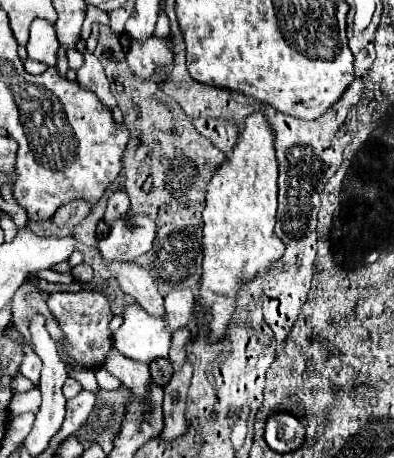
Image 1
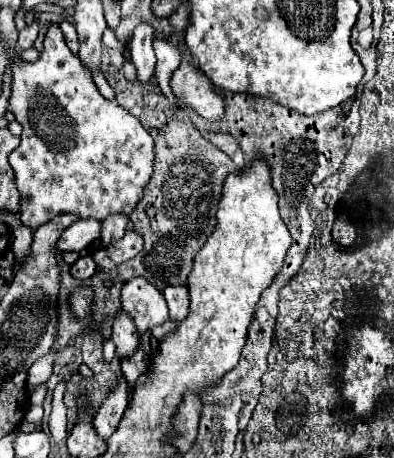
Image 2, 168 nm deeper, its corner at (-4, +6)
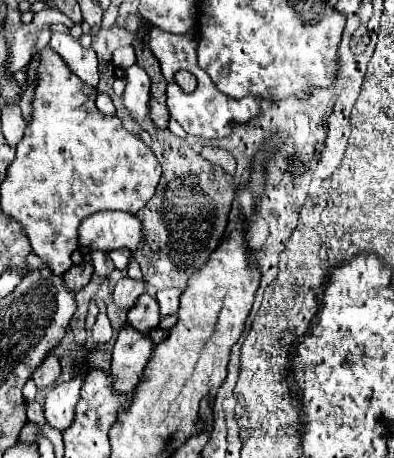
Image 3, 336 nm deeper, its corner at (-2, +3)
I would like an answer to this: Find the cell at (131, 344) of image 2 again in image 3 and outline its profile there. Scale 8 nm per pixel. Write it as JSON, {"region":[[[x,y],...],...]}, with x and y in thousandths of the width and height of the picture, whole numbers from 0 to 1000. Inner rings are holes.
{"region":[[[312,605],[292,618],[287,631],[287,657],[302,670],[322,670],[332,675],[343,666],[343,653],[368,635],[368,614],[363,609],[332,609],[332,605]]]}

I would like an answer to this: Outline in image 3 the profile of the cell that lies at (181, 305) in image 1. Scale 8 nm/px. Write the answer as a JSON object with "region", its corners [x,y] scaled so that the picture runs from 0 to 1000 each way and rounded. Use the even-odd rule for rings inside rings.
{"region":[[[414,631],[398,635],[398,662],[404,662],[404,683],[409,692],[419,688],[439,688],[454,679],[454,631]]]}

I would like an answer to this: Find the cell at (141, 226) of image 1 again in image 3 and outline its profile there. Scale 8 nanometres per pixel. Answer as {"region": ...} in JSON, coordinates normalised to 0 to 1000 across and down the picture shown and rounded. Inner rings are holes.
{"region":[[[302,544],[302,548],[287,548],[287,552],[277,552],[277,561],[287,566],[292,587],[322,587],[322,574],[327,574],[327,566],[332,566],[327,544]]]}

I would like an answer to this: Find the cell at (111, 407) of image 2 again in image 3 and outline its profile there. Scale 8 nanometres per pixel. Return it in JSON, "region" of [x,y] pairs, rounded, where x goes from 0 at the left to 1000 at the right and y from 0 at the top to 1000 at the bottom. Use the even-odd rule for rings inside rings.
{"region":[[[327,705],[302,718],[282,788],[282,819],[292,828],[297,854],[332,862],[348,849],[383,771],[388,749],[378,731],[348,723]]]}

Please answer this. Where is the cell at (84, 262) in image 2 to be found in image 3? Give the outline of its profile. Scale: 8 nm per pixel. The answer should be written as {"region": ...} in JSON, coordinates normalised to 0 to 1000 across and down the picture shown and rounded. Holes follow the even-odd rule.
{"region":[[[216,570],[211,579],[185,579],[185,583],[160,600],[160,618],[165,618],[170,631],[201,635],[201,631],[211,631],[211,627],[226,618],[231,600],[236,600],[236,579],[231,579],[226,570]]]}

